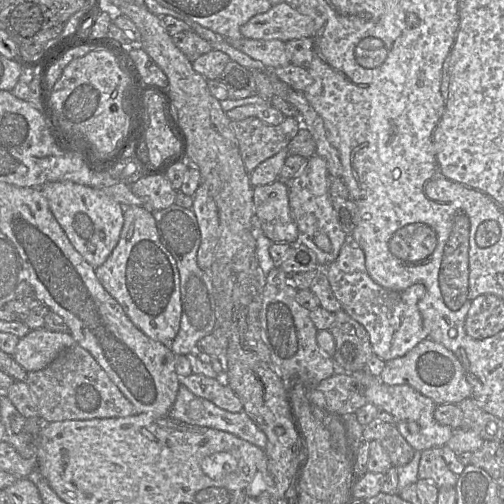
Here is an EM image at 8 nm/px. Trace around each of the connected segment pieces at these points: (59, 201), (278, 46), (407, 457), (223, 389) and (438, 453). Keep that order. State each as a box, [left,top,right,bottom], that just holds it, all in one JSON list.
[[41,181,124,267],[225,38,290,69],[362,418,414,468],[180,373,243,413],[418,447,458,488]]

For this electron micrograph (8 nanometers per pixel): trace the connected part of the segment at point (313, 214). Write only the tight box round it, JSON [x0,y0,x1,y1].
[288,154,348,268]

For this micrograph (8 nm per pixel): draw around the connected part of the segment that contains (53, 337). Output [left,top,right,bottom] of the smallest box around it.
[13,327,74,372]

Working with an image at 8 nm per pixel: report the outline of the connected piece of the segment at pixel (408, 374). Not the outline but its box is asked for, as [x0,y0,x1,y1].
[379,339,472,405]

